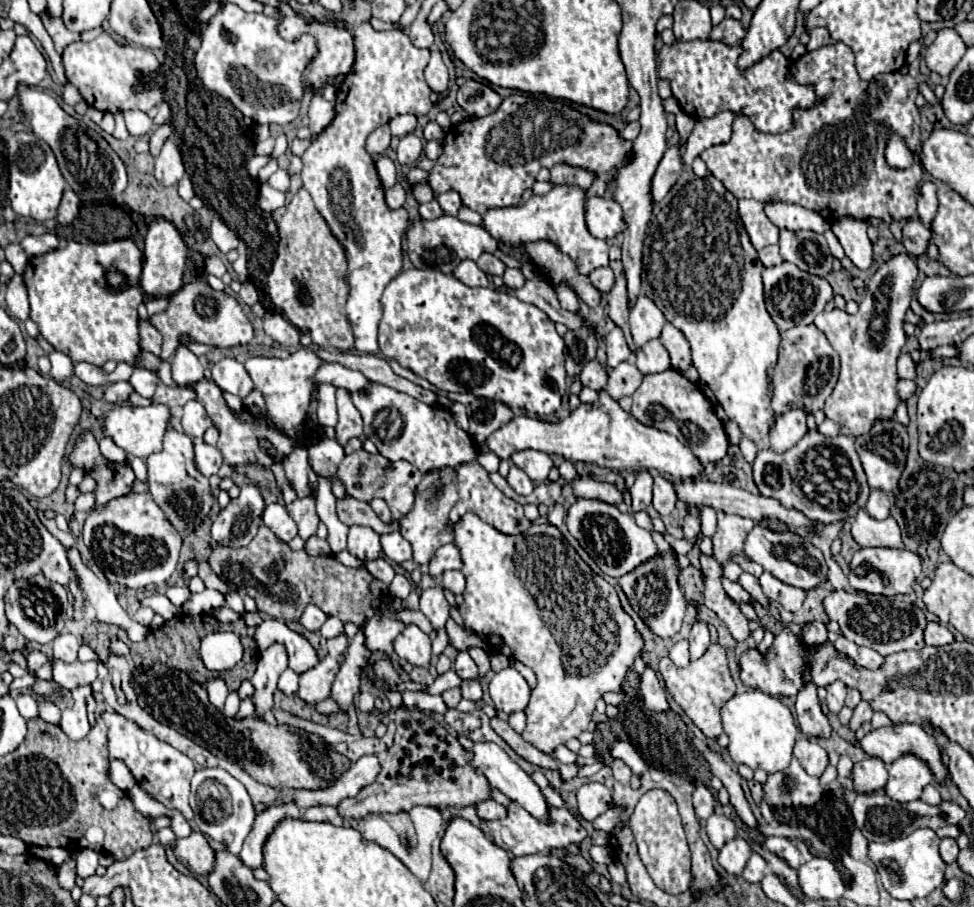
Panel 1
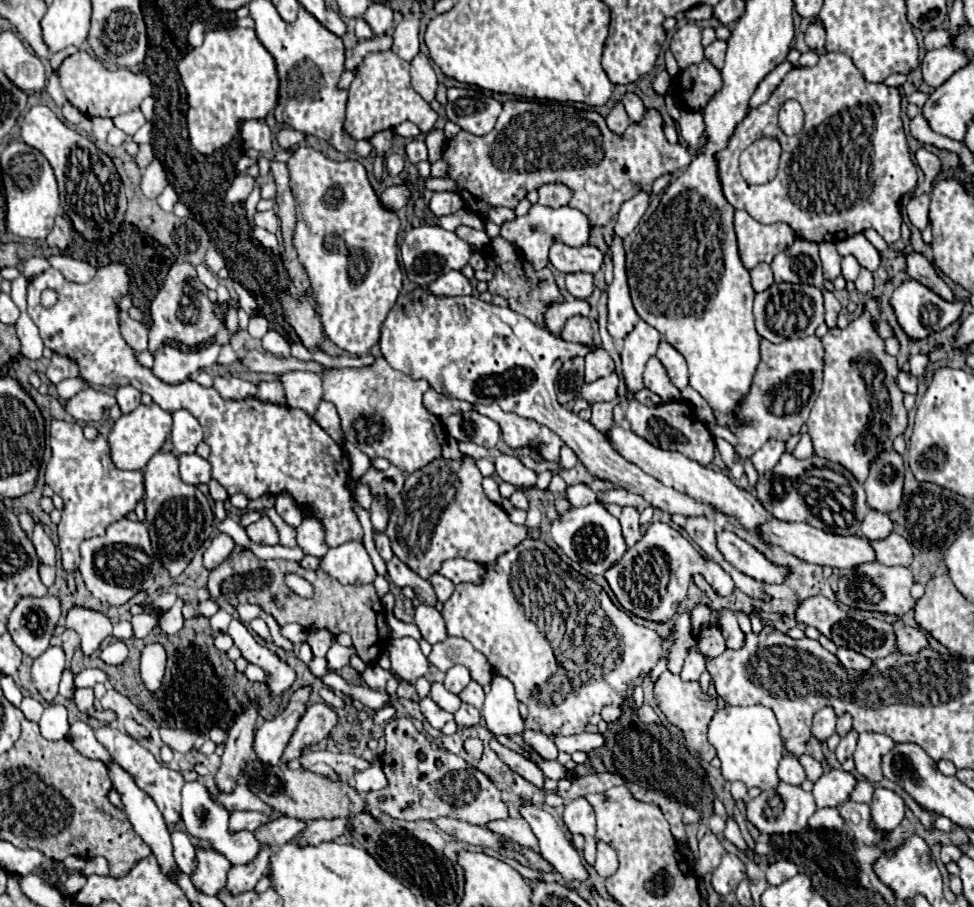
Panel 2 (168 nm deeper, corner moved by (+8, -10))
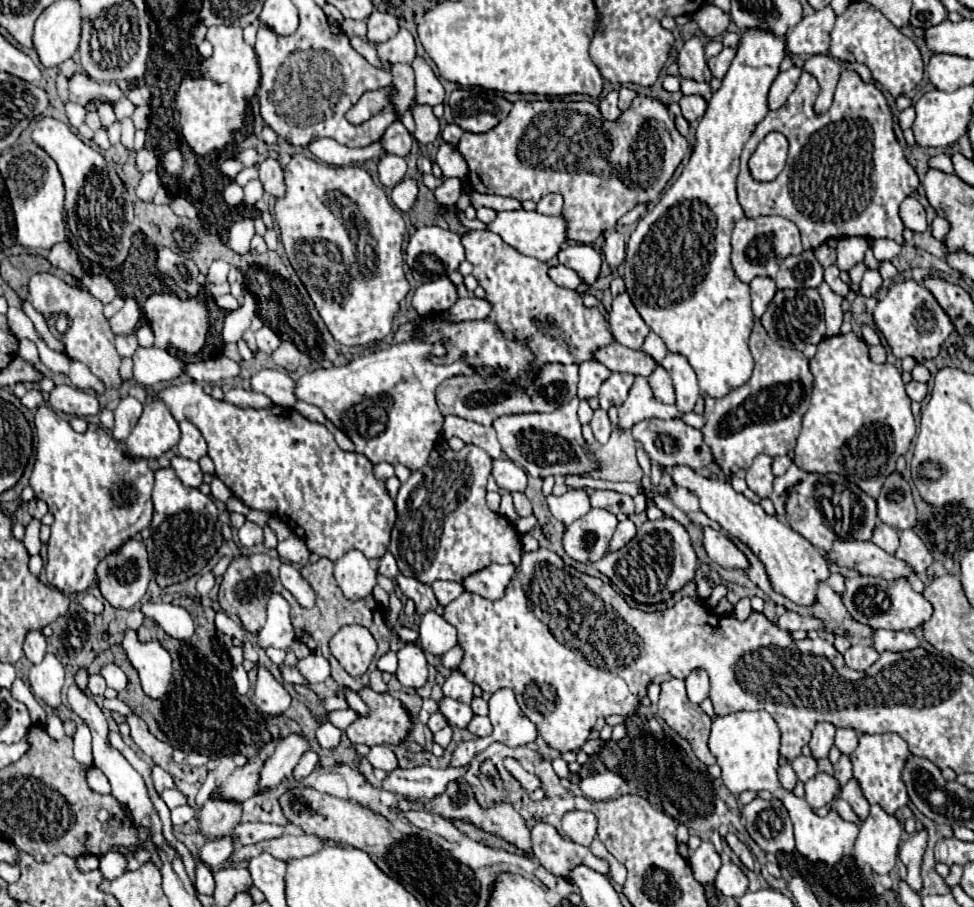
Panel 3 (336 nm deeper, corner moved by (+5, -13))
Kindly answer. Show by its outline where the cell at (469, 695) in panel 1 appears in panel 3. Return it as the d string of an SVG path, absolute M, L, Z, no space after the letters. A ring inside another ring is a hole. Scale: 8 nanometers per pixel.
M475 715L473 721L469 723L469 731L475 733L477 737L487 737L487 735L491 735L491 721L489 721L489 717L479 717L479 715Z

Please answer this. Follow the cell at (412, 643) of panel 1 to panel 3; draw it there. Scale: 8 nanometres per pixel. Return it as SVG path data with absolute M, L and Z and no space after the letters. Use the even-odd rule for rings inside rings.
M405 645L397 651L399 667L397 667L397 679L405 687L419 689L427 683L427 659L423 655L423 649L417 645Z

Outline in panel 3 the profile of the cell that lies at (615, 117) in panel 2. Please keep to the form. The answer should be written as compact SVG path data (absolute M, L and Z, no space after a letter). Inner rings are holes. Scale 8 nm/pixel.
M609 91L605 97L601 97L599 111L607 121L615 121L619 117L621 111L617 109L617 91Z

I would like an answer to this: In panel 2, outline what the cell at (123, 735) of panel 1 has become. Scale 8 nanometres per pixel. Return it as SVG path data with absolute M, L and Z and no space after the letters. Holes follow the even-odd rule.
M108 724L106 726L100 726L96 730L96 738L98 742L112 754L112 758L116 760L116 764L120 764L120 768L124 768L134 780L136 780L136 786L140 790L144 790L154 802L156 806L160 808L162 816L166 822L170 824L178 824L180 822L180 790L184 786L184 778L180 772L164 766L162 762L158 762L150 750L146 750L144 746L140 746L132 736L116 730L116 728L110 728Z

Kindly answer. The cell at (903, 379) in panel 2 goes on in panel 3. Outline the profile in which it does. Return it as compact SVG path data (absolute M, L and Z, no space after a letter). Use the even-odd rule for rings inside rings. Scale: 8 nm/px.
M911 381L905 389L907 389L907 395L913 401L923 401L925 395L927 395L927 385L925 383L919 383L919 381Z

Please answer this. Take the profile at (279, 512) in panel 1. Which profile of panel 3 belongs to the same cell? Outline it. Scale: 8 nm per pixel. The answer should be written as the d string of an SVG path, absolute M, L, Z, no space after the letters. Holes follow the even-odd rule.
M245 521L245 525L239 529L239 541L245 547L253 547L257 543L263 543L263 529L251 521Z

